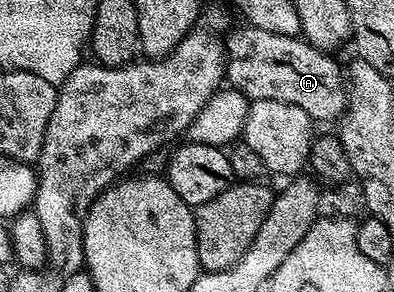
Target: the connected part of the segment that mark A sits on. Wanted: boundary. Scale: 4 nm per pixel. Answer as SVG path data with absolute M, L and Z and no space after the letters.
M243 27L226 37L226 81L233 89L252 101L274 99L302 107L313 122L335 122L346 108L346 77L335 56L315 49L300 37L274 35Z

